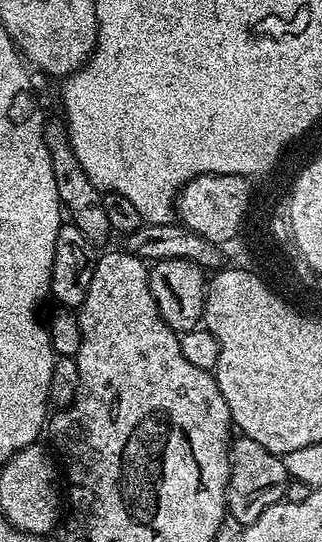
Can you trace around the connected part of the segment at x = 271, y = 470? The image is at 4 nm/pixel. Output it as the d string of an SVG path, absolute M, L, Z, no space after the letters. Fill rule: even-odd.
M238 435L229 445L229 485L225 491L225 506L230 517L244 526L255 522L263 510L282 503L290 479L282 457L259 446L251 438Z

